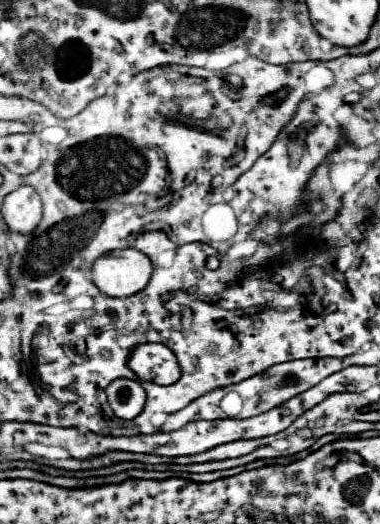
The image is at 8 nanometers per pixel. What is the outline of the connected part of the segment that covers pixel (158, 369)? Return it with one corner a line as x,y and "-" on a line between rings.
145,342
135,346
135,350
131,350
131,358
127,366
131,366
131,370
137,374
141,382
149,380
167,386
177,382
181,376
177,358
165,344

